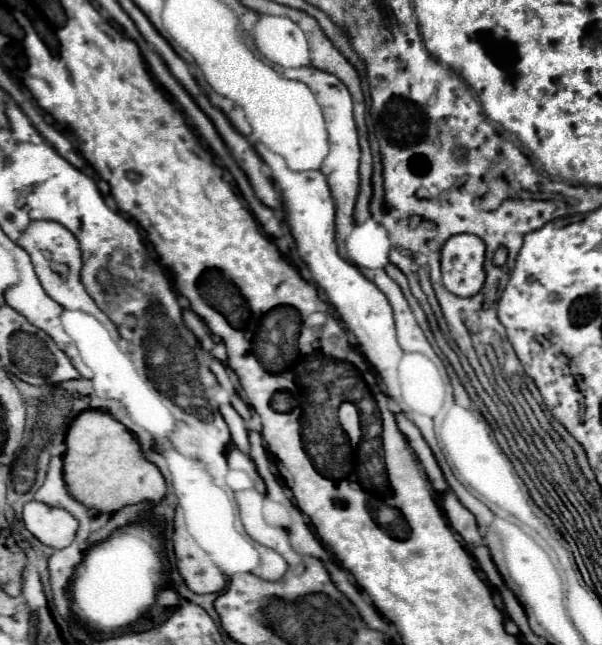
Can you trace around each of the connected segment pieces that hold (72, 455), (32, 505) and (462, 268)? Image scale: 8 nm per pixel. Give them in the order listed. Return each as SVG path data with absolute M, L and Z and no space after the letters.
M83 411L73 425L67 431L65 437L65 445L67 451L63 455L63 477L67 481L67 491L71 493L71 497L75 497L75 501L83 503L85 507L97 511L97 513L117 513L123 507L135 505L135 503L143 503L143 501L155 501L159 503L165 495L165 479L159 473L159 469L151 463L147 463L143 459L141 447L135 441L135 437L131 435L131 431L121 425L119 421L115 421L109 413L103 411Z
M29 501L25 505L23 521L27 531L31 531L43 545L53 549L63 549L71 545L79 525L75 517L65 509L49 507L39 501Z
M477 235L449 237L441 249L443 285L459 297L475 295L485 281L483 259L485 245Z

